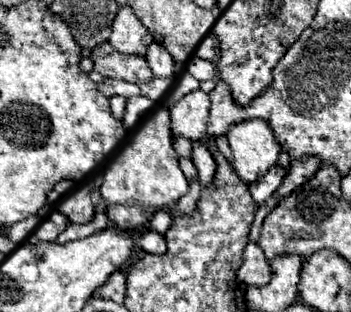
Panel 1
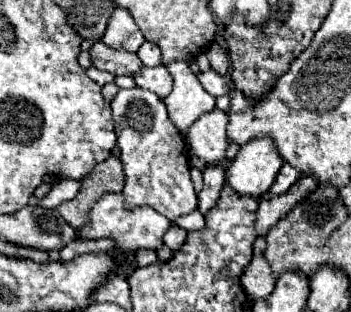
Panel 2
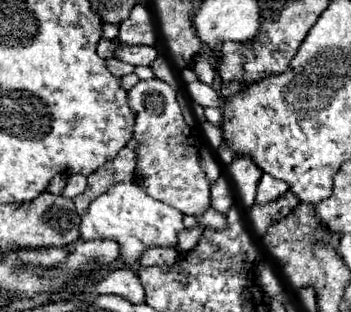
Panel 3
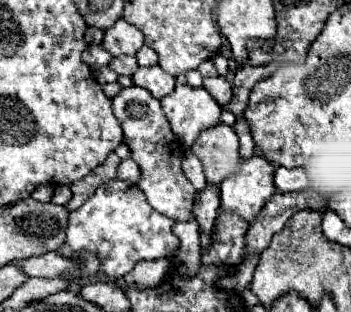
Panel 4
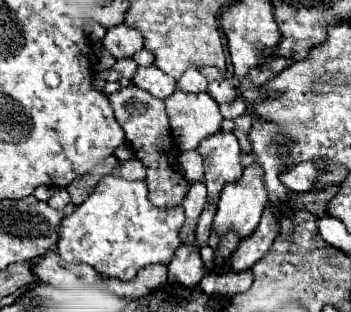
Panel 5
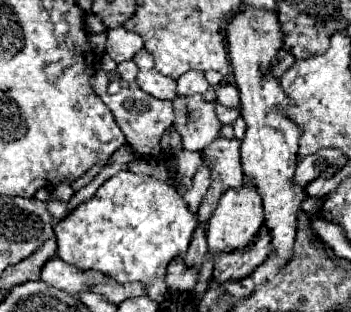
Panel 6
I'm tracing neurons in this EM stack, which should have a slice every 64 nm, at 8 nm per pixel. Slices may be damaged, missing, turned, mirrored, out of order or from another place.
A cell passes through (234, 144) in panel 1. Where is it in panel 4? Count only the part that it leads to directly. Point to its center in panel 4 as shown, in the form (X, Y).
(245, 195)

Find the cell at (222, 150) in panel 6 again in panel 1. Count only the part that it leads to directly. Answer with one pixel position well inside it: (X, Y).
(189, 117)

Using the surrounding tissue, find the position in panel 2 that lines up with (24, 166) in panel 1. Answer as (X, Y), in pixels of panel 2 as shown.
(17, 159)

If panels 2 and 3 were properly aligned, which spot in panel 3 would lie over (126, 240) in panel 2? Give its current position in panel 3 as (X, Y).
(136, 234)

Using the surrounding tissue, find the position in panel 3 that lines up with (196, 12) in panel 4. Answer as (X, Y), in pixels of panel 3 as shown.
(177, 23)

